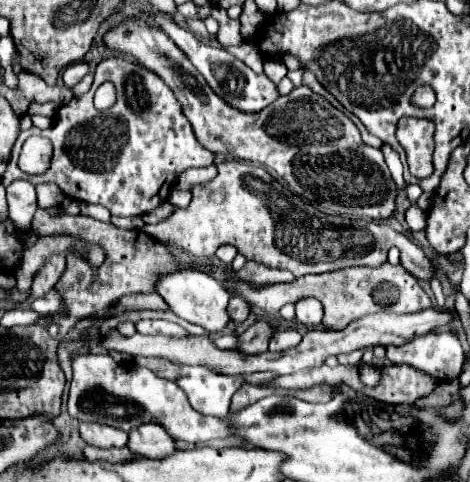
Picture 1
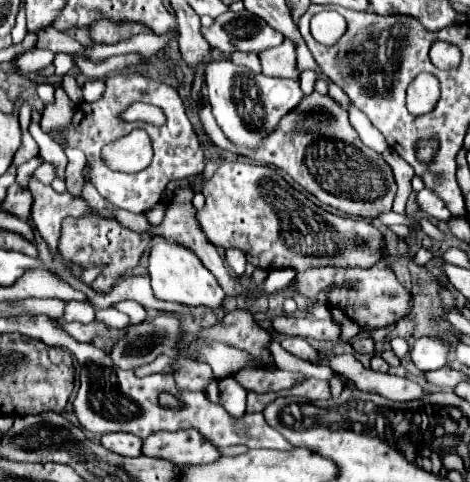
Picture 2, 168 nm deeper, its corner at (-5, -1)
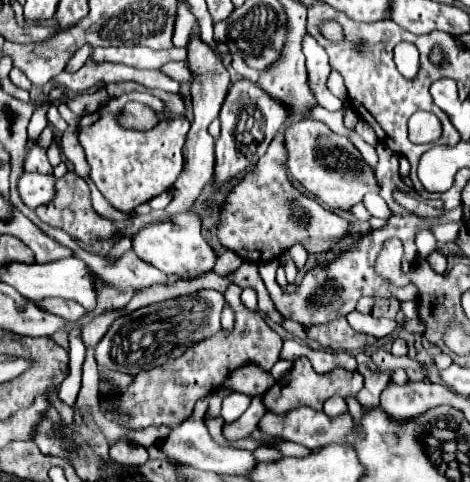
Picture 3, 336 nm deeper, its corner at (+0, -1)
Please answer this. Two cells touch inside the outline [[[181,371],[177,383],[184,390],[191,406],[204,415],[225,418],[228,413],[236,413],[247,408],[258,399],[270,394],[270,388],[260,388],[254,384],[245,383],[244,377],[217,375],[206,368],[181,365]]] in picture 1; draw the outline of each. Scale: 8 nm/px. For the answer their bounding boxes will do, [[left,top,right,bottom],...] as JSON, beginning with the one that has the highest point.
[[177,366,245,418],[229,383,270,413]]

